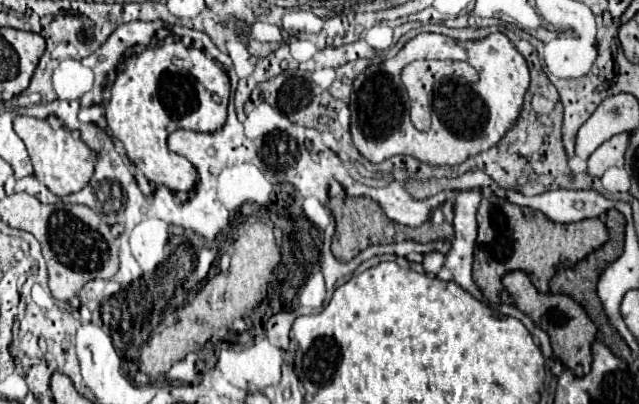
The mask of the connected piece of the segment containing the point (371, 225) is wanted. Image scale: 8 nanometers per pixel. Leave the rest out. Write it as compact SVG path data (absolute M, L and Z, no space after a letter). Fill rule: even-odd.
M348 196L343 199L331 198L329 208L336 223L335 237L333 237L331 242L331 251L341 263L351 261L370 245L390 244L392 242L402 242L406 239L421 243L426 240L433 241L433 237L435 237L431 223L425 222L423 227L414 229L398 224L385 215L378 203L365 196L356 197L354 200Z

